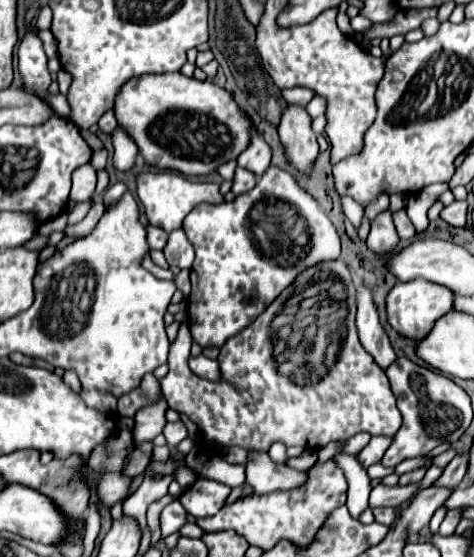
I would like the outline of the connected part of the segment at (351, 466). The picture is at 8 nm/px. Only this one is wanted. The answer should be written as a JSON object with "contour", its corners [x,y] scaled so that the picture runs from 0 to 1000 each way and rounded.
{"contour":[[[715,815],[715,819],[707,819],[707,826],[724,840],[728,858],[736,865],[736,880],[732,880],[732,912],[736,912],[736,923],[745,930],[757,930],[762,919],[770,912],[778,912],[778,883],[783,883],[778,865],[783,862],[778,862],[770,840],[757,833],[753,819]]]}

